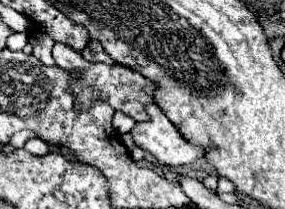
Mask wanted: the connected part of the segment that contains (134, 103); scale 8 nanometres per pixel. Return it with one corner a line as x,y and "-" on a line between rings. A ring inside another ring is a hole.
55,42
55,46
53,46
53,58
55,58
55,62
57,62
59,68
63,68
65,72
77,76
69,84
77,112
87,112
97,102
107,102
115,112
123,112
123,114
131,116
137,122
149,118
145,114
145,104
153,102
155,84
149,84
149,80
145,80
139,72
135,72
135,70
131,70
131,68
127,68
123,64
117,64
117,62
115,64
105,64
105,62
87,60
83,56
83,52
71,48
65,42

